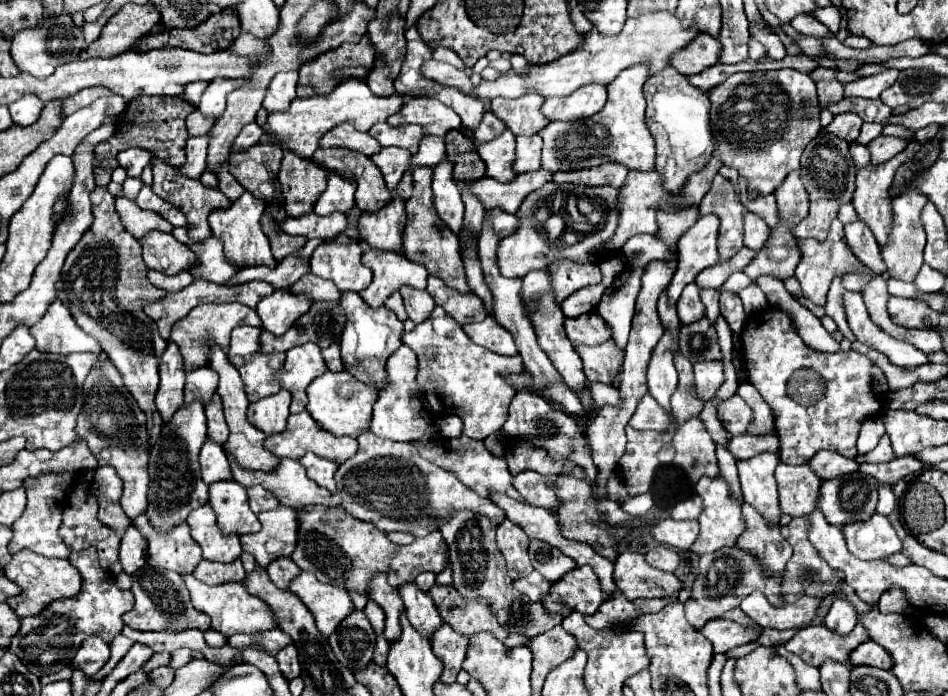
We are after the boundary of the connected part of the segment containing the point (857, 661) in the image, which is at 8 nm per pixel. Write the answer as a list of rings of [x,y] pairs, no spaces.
[[[866,641],[866,643],[858,645],[858,649],[854,649],[854,653],[850,653],[852,665],[870,665],[870,667],[878,667],[878,669],[890,669],[890,661],[892,659],[886,653],[886,649],[882,649],[874,641]]]

